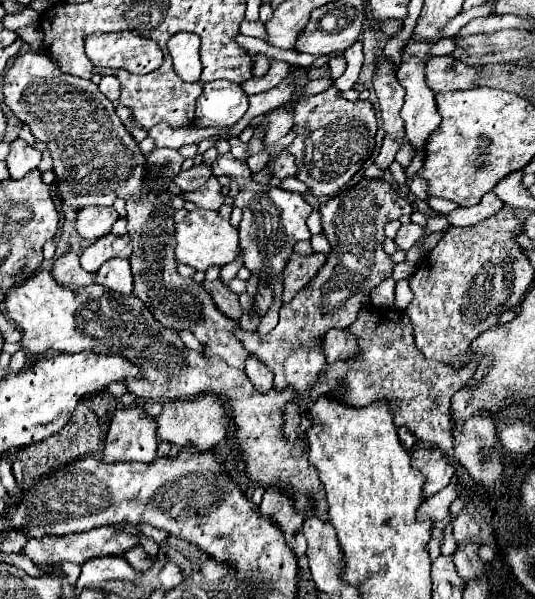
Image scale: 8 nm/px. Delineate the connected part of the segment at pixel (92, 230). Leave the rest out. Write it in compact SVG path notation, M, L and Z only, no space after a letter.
M91 206L85 208L77 214L77 222L75 222L75 230L83 240L95 242L99 238L103 238L105 234L111 232L113 224L117 222L117 212L115 208L105 208L105 206Z

